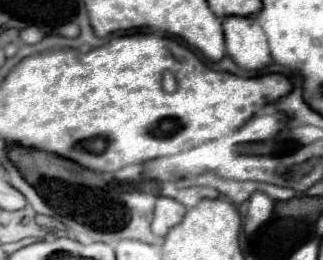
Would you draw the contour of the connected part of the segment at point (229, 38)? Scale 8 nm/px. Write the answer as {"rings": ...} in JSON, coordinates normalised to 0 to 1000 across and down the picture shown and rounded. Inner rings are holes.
{"rings":[[[786,62],[681,69],[700,200],[755,269],[811,269],[836,238],[824,131]]]}

